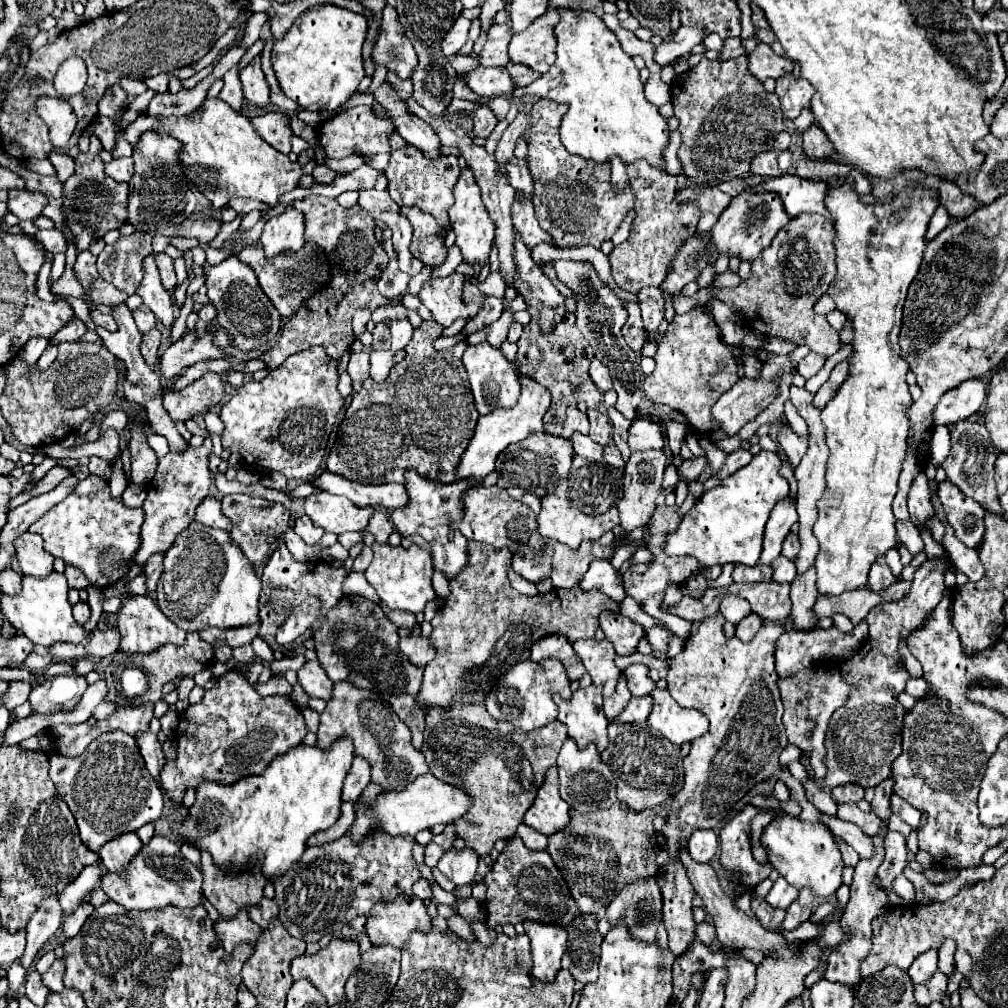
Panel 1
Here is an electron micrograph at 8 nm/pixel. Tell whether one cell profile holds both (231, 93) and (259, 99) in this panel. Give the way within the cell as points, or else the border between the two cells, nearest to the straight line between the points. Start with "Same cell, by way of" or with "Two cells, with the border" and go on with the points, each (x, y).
Two cells, with the border (239, 72), (239, 79), (241, 80), (243, 95), (246, 104)

